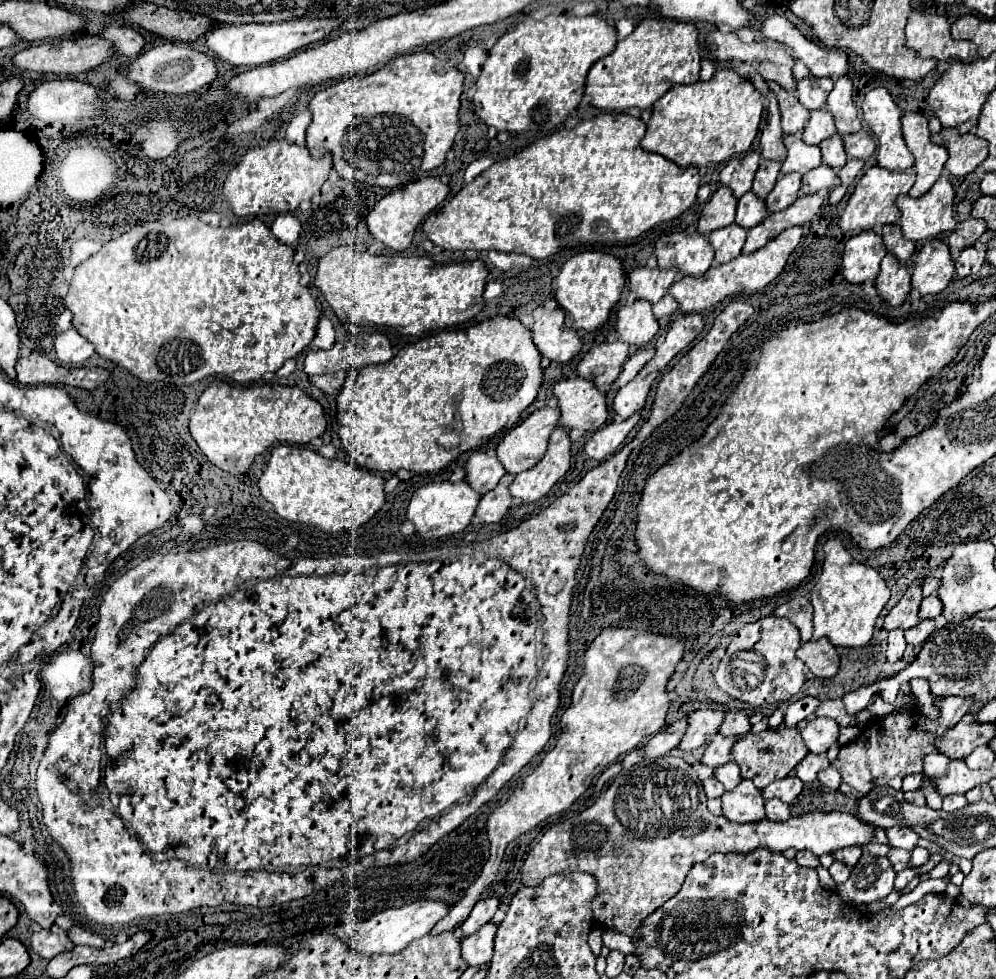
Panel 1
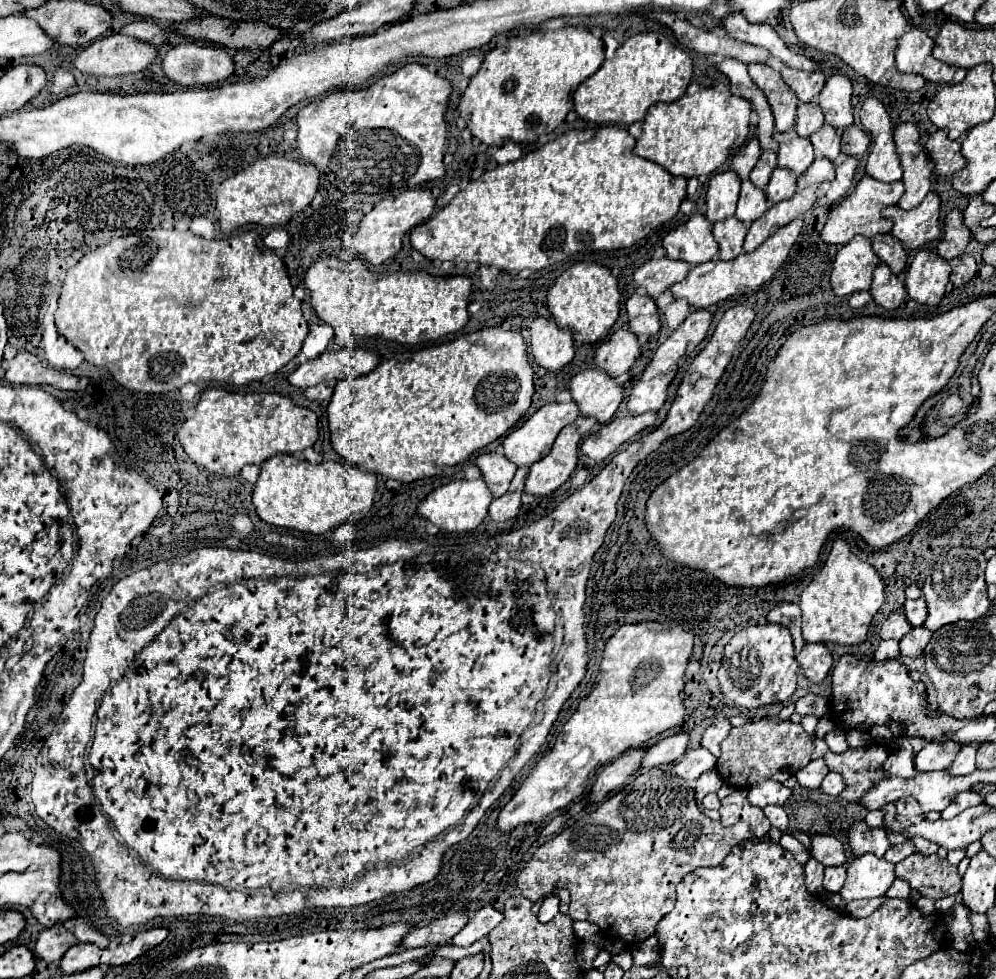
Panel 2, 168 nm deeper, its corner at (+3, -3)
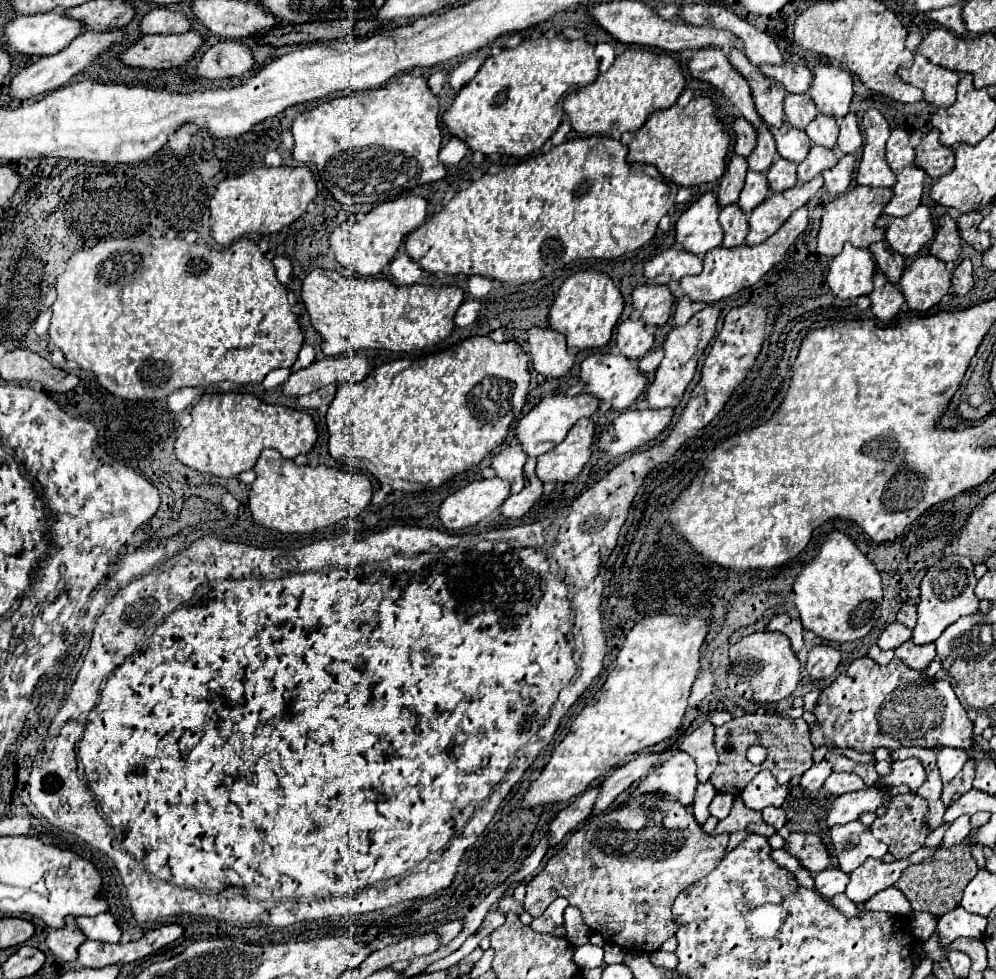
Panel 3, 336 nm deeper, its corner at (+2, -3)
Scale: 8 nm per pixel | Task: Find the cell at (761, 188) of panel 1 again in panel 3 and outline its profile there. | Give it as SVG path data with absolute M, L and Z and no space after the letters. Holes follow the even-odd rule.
M762 127L758 131L758 145L756 145L756 149L750 153L750 157L746 161L748 161L748 165L750 165L752 171L766 173L770 169L770 165L774 163L774 159L776 159L774 137L768 131L768 127Z

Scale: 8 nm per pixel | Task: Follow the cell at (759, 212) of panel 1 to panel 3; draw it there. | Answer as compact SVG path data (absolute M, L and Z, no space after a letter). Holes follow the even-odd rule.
M748 171L746 175L746 185L740 193L740 201L738 207L744 213L752 213L766 197L768 197L770 189L766 183L766 175L764 173L756 173L756 171Z

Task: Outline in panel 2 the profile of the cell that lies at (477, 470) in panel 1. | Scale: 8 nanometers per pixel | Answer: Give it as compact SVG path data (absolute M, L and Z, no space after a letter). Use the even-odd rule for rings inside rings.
M483 453L477 457L477 467L483 473L483 479L487 487L491 489L493 497L501 497L507 489L509 483L517 471L517 465L511 463L505 455L501 453Z

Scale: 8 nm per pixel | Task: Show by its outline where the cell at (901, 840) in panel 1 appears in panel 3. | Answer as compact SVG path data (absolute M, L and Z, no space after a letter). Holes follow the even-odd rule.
M850 821L846 825L832 827L830 837L832 837L830 841L832 853L838 859L838 867L844 873L852 873L868 857L882 859L888 853L884 843L880 843L872 835L872 829L860 821Z

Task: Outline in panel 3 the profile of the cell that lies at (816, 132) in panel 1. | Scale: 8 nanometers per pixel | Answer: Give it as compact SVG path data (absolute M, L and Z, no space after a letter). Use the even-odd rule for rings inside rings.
M806 93L804 95L786 95L784 113L786 113L786 121L796 129L806 129L808 123L812 123L812 119L816 119L816 115L818 115L816 105L812 103L812 99L808 99Z

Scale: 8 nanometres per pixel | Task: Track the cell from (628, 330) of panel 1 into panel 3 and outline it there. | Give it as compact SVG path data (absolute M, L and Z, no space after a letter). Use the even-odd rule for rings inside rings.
M642 285L632 293L634 309L640 313L640 319L648 327L666 325L672 311L672 293L666 285Z

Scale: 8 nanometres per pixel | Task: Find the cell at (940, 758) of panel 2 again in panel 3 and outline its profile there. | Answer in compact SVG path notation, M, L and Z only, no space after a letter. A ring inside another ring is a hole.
M910 757L910 759L904 759L904 761L894 761L892 773L886 779L882 779L884 787L896 787L896 785L904 783L914 791L924 781L926 781L926 769L924 769L924 763L916 757Z

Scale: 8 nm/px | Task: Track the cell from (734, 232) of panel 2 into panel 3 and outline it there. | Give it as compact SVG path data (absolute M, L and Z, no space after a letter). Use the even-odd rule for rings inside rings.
M728 205L720 211L720 225L724 229L724 243L722 247L738 247L744 245L748 235L748 217L740 211L738 205Z

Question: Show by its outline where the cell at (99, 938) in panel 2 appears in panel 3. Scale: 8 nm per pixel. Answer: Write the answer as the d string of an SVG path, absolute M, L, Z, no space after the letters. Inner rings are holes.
M102 913L96 917L76 917L76 925L80 927L86 939L104 941L104 943L120 941L120 929L116 927L114 917L110 913Z

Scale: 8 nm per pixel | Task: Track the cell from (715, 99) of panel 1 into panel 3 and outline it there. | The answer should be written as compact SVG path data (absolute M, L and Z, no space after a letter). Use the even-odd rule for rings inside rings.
M696 97L686 107L672 105L652 113L628 143L628 161L654 165L666 179L672 179L680 187L694 187L722 177L730 141L720 107L710 97Z

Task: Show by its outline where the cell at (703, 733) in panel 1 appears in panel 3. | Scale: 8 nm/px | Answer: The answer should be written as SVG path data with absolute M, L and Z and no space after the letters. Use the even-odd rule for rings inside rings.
M640 753L636 755L636 759L628 761L626 765L620 765L614 769L612 775L608 775L602 781L602 793L594 805L592 815L604 811L610 807L610 803L624 793L632 783L636 783L638 779L642 779L658 761L662 759L662 753Z

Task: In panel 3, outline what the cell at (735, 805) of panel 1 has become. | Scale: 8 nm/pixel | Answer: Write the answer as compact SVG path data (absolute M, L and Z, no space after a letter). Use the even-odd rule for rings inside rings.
M736 797L730 815L718 823L716 833L734 833L740 829L750 829L750 831L764 835L764 837L770 837L776 833L776 829L772 829L772 827L768 827L768 823L764 823L762 813L748 809L744 805L744 801L740 797Z

